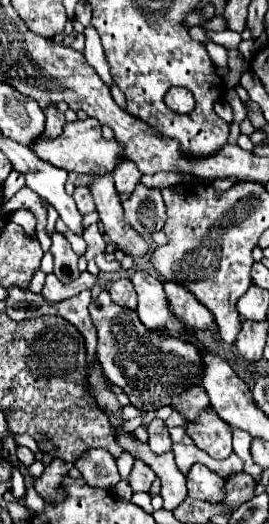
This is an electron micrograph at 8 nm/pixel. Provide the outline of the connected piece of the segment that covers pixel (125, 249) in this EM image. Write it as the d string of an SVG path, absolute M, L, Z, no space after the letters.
M89 174L89 178L93 180L93 184L89 184L89 188L95 198L97 212L99 212L99 218L103 222L103 228L105 228L105 234L109 236L109 240L117 246L117 250L121 250L127 256L133 256L133 258L149 256L151 254L149 242L143 236L139 236L123 220L123 208L119 202L119 194L113 186L111 174L107 174L107 176Z

